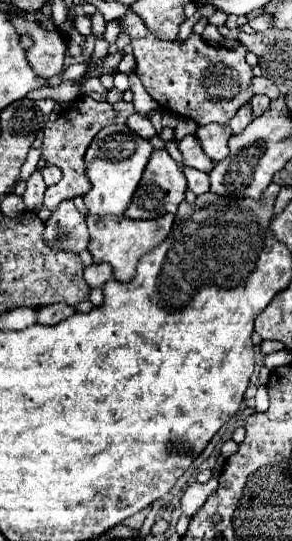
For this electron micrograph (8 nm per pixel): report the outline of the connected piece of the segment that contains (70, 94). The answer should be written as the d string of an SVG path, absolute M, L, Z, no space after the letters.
M67 81L67 83L61 83L57 87L49 87L49 85L39 87L39 89L31 91L27 97L33 99L33 101L39 101L39 99L49 97L55 103L65 103L65 101L73 101L75 97L79 97L79 89L77 89L77 83L75 81Z

